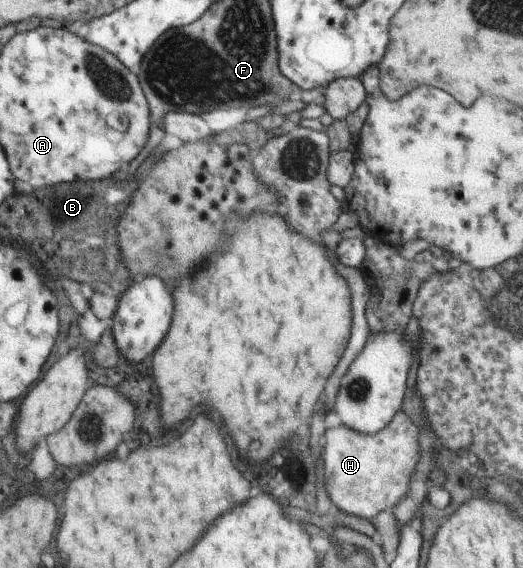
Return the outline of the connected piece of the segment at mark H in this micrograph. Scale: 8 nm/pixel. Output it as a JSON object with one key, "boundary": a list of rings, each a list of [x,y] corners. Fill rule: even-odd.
{"boundary":[[[402,409],[394,414],[384,429],[375,434],[365,434],[340,424],[337,427],[326,429],[322,442],[323,483],[332,500],[332,505],[340,512],[367,520],[372,519],[382,510],[392,509],[402,497],[407,495],[411,478],[423,458],[423,447],[419,442],[419,429],[413,419]]]}

